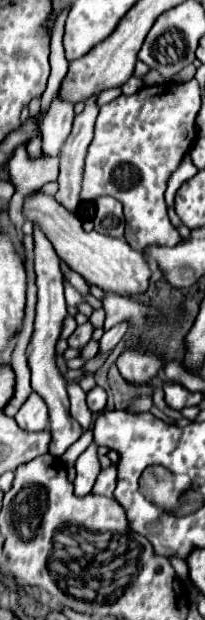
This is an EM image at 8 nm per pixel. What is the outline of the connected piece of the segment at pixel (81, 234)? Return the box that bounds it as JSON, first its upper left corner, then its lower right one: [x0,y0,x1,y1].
[23,194,151,296]

